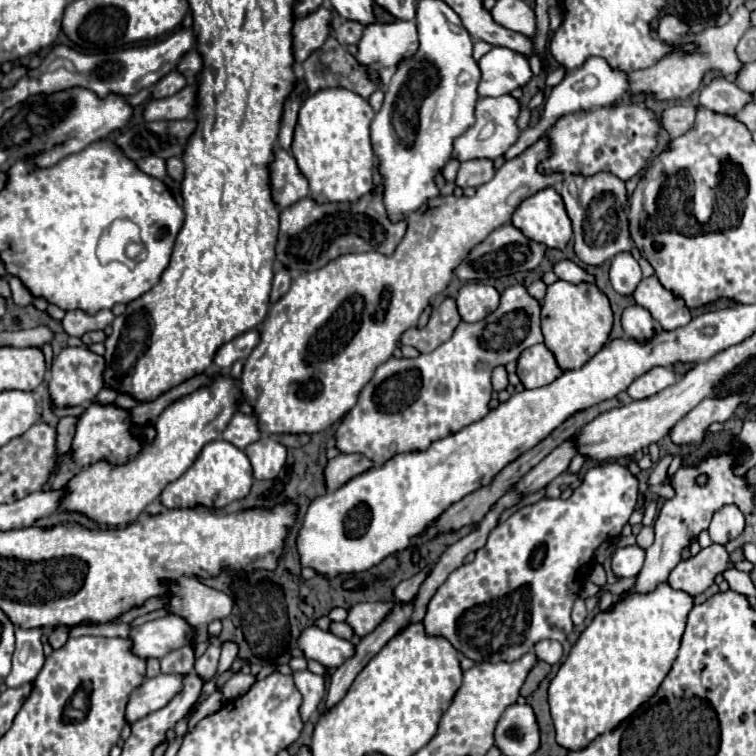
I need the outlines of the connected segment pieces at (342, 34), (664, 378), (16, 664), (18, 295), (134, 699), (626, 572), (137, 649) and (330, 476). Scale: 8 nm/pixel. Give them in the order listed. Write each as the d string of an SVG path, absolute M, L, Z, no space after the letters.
M347 20L347 22L343 22L339 28L333 30L333 36L339 40L339 44L349 46L349 44L357 44L361 32L363 32L363 26L361 26L359 22Z
M651 368L649 372L641 374L639 378L635 378L631 382L631 386L627 388L627 394L633 398L633 400L641 400L641 398L647 398L647 396L653 396L657 394L659 390L671 386L677 382L677 376L673 372L673 368Z
M17 628L17 648L13 652L13 668L5 680L9 688L17 688L25 682L35 680L45 664L43 644L39 640L39 628Z
M11 276L9 278L9 286L11 286L11 292L13 292L13 300L15 300L15 304L19 304L19 306L27 306L29 302L31 302L31 292L23 286L23 282L19 280L19 278L15 278L15 276Z
M159 674L155 678L147 678L139 688L135 688L129 696L125 720L133 724L135 720L141 720L143 716L149 716L151 712L157 712L159 708L167 706L171 698L181 690L183 676L177 674Z
M637 544L617 546L615 552L611 554L611 568L617 578L629 578L641 572L643 560L645 560L645 550L641 546Z
M163 616L141 626L129 630L131 650L135 656L147 658L163 658L171 650L177 650L187 644L189 624L181 616Z
M339 454L333 460L327 462L323 476L325 476L325 486L329 492L341 488L347 480L351 480L353 476L365 472L367 468L371 468L371 460L361 456L361 454Z

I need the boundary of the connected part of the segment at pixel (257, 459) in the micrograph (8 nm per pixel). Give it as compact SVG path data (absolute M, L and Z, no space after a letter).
M263 436L255 444L249 444L245 448L245 454L251 460L253 476L257 480L275 478L281 472L281 468L285 466L285 458L287 458L285 446L269 436Z

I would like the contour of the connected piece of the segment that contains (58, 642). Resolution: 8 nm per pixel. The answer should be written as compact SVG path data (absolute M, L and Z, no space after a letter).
M55 626L53 632L49 634L49 644L51 644L53 648L61 648L61 646L67 642L69 632L71 632L69 626Z

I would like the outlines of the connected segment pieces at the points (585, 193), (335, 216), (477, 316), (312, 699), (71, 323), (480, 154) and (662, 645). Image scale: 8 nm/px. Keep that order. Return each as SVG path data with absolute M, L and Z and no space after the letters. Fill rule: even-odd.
M607 172L589 178L565 176L561 196L573 224L575 254L581 262L587 266L601 266L615 254L631 250L633 242L629 234L629 198L625 182Z
M383 184L355 200L355 204L315 204L311 196L281 210L281 228L277 242L277 262L291 270L293 278L323 268L337 256L351 252L381 252L393 254L407 232L407 220L391 222L383 208Z
M469 282L459 290L457 308L465 322L479 322L485 320L501 300L501 292L489 284Z
M309 670L303 672L293 672L295 678L295 686L303 696L303 704L299 708L301 712L301 720L309 720L309 716L315 712L317 704L321 702L323 694L325 694L325 678L319 674L313 674Z
M71 310L63 318L63 330L69 336L83 336L91 330L103 330L107 324L113 322L111 310L99 310L97 314L87 314L83 310Z
M497 96L497 98L479 98L477 106L475 106L475 124L471 128L467 128L467 132L463 132L463 136L455 138L453 144L453 158L459 162L465 160L475 160L475 158L489 158L495 160L499 156L503 156L507 152L507 148L511 144L515 144L515 140L519 138L519 130L517 130L517 120L519 116L519 102L513 96ZM487 124L493 124L493 132L491 136L483 138L481 132L485 130Z
M663 582L653 592L627 594L625 598L617 600L613 608L595 614L591 624L579 634L579 638L571 646L569 656L549 684L551 718L557 730L557 742L561 746L565 746L567 750L587 748L599 734L613 730L619 722L631 716L643 702L647 702L655 694L677 658L687 614L691 608L693 596L687 596L687 592L679 592Z

